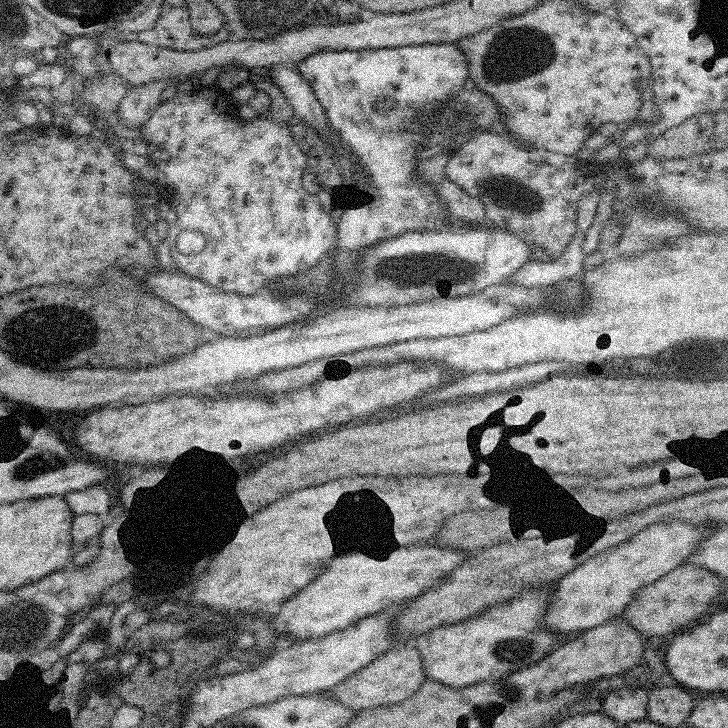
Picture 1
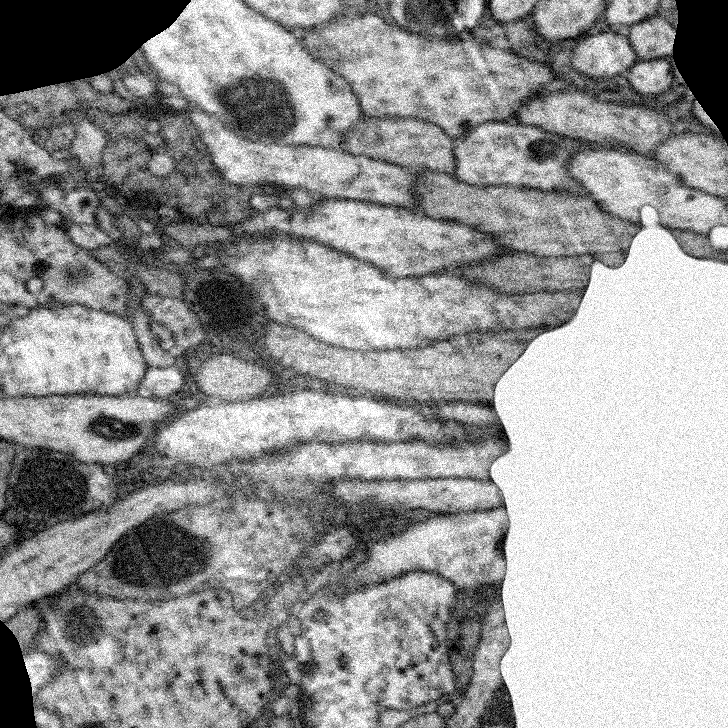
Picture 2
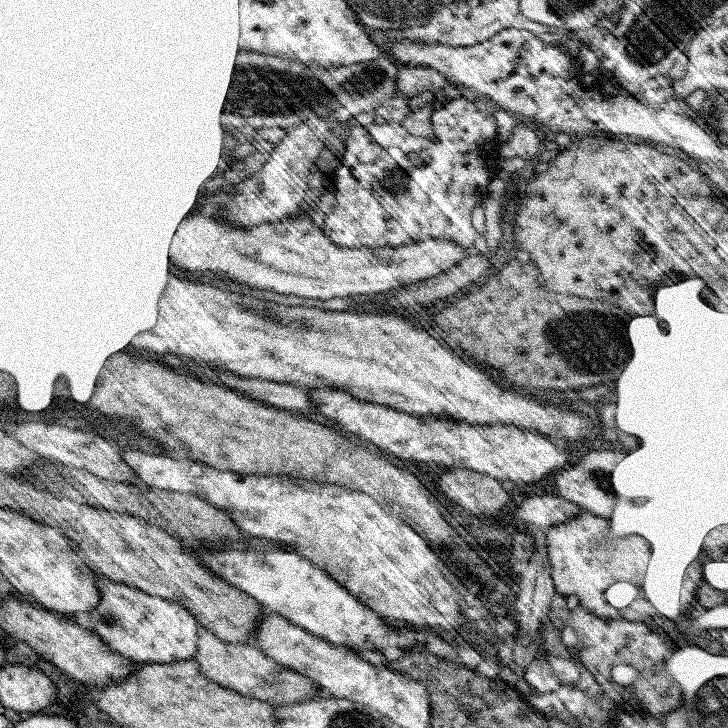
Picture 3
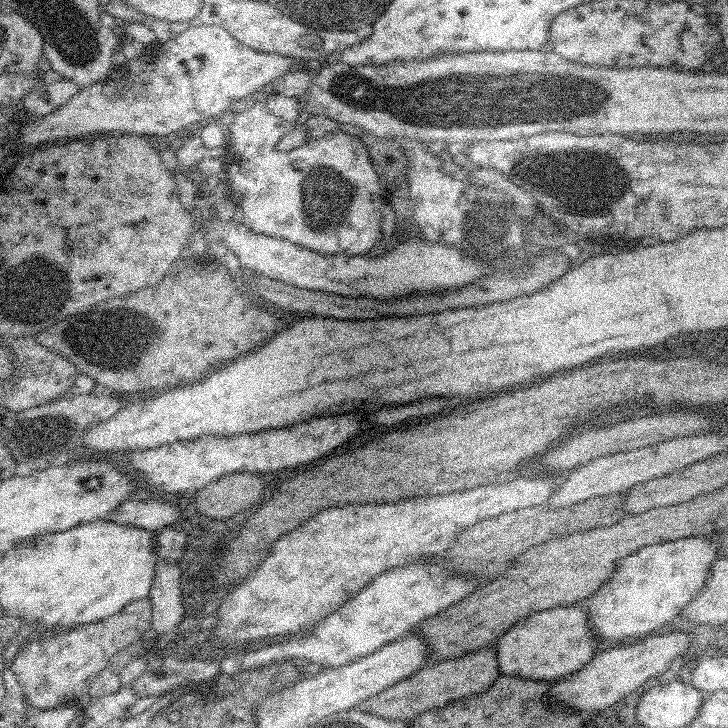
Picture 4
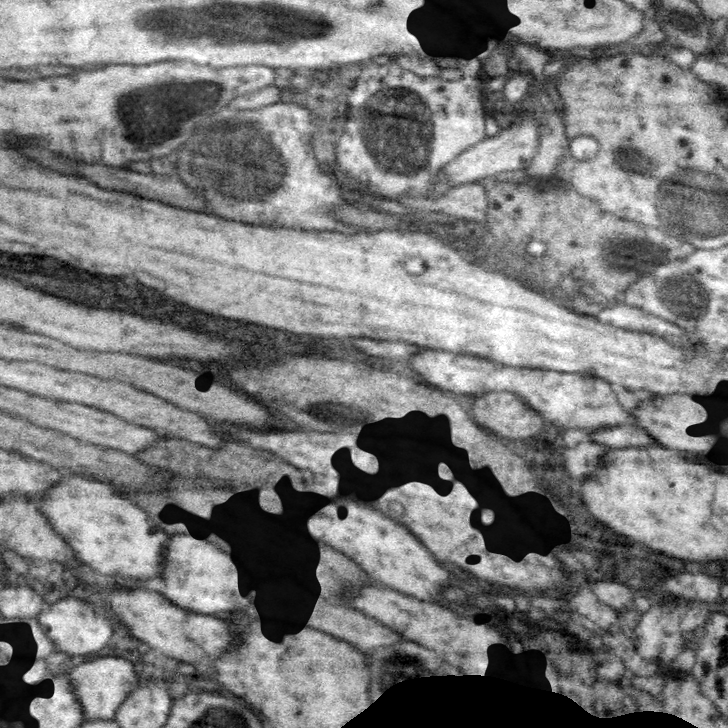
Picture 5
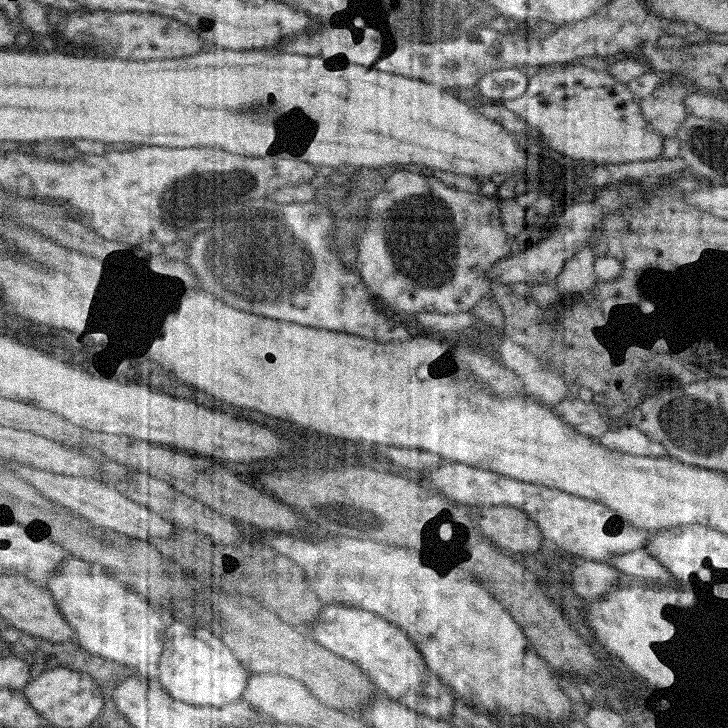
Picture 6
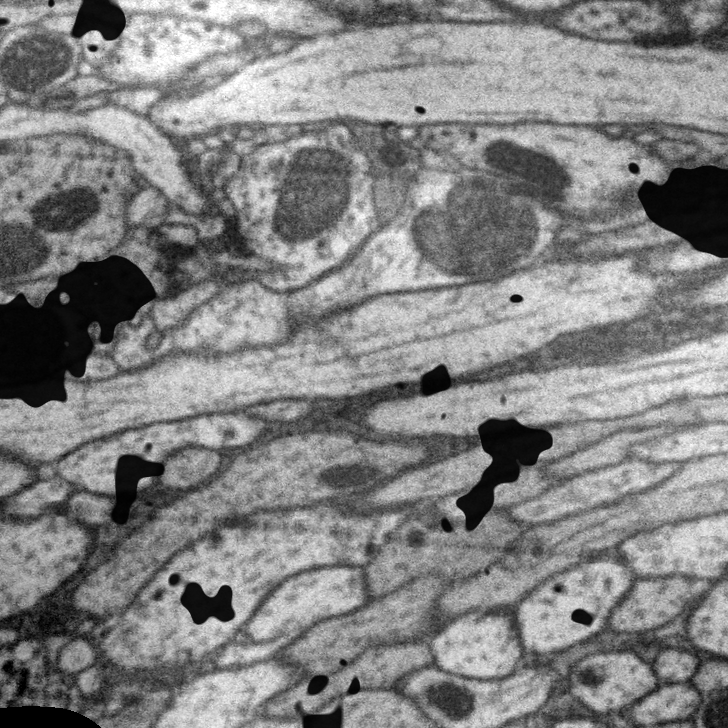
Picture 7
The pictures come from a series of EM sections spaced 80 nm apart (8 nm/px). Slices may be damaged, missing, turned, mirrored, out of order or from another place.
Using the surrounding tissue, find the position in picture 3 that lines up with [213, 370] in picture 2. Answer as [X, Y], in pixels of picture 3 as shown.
[483, 504]

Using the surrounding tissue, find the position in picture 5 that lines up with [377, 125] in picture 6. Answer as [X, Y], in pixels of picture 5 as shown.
[343, 24]

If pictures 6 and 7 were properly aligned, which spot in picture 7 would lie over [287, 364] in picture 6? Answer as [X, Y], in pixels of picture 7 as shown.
[433, 329]

